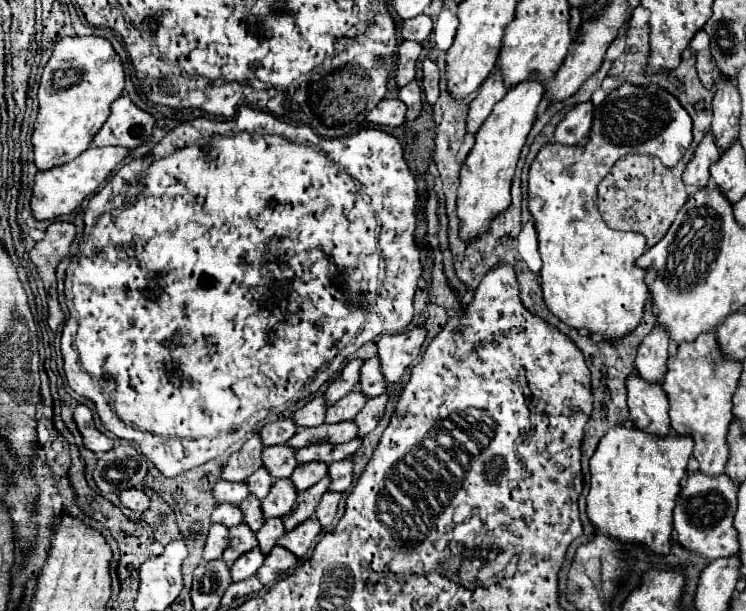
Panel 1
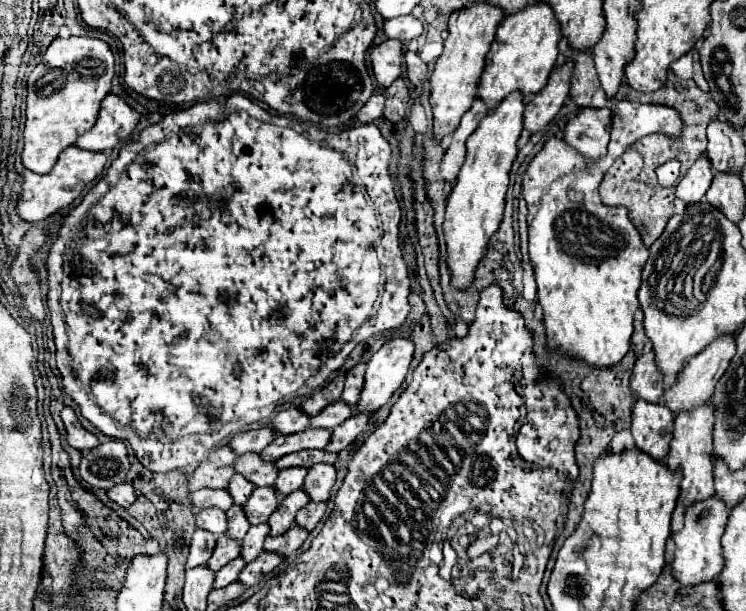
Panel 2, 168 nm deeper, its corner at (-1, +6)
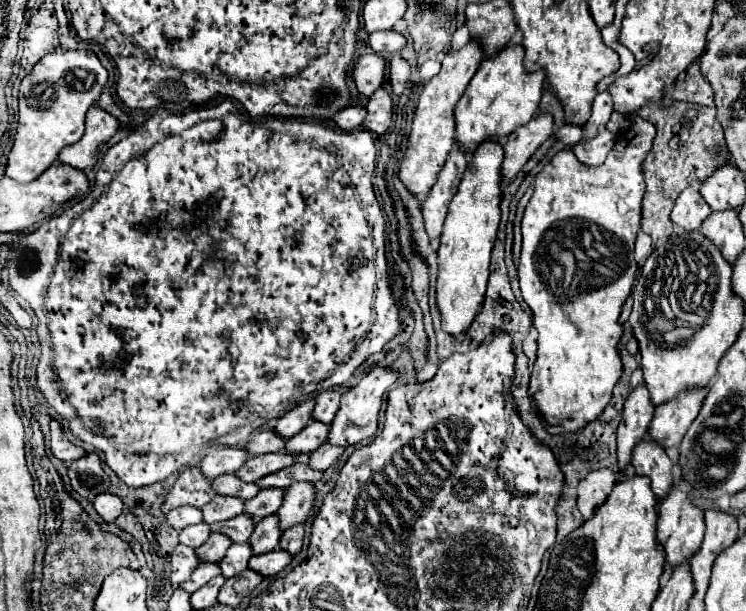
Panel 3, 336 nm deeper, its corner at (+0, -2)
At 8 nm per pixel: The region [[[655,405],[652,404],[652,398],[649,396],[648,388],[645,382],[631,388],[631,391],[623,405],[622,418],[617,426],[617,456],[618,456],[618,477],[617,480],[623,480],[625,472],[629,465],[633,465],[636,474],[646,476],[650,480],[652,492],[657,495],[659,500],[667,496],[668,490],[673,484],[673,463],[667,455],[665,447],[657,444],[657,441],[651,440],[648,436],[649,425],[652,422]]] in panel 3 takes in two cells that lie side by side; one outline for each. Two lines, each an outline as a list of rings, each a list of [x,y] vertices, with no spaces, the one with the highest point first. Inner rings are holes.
[[[645,382],[631,388],[623,405],[622,418],[617,426],[617,456],[618,477],[623,480],[625,472],[631,465],[632,451],[640,440],[648,435],[649,425],[652,422],[655,405],[649,396]]]
[[[645,436],[632,451],[631,465],[636,469],[636,474],[649,478],[652,492],[659,500],[667,496],[673,484],[674,467],[665,447]]]

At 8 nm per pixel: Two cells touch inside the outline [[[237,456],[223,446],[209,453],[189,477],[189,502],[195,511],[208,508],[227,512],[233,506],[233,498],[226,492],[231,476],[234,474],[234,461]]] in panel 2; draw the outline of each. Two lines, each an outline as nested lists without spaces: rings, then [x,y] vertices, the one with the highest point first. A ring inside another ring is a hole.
[[[223,446],[209,453],[189,477],[189,492],[198,489],[226,489],[231,476],[234,474],[234,461],[237,456],[230,452],[229,447]]]
[[[198,489],[196,492],[190,492],[189,502],[195,511],[216,508],[227,512],[230,506],[233,506],[233,498],[229,496],[226,489]]]

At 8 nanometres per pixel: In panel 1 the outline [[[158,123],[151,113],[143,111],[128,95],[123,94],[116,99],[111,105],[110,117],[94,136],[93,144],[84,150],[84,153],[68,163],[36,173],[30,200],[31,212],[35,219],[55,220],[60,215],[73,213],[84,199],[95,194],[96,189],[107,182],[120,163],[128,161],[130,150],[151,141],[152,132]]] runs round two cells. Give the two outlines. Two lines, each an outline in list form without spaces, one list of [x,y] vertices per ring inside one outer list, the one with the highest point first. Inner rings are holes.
[[[123,94],[112,103],[110,117],[94,136],[93,144],[98,147],[121,145],[136,149],[151,141],[158,123],[151,113],[143,111],[128,95]]]
[[[91,144],[79,157],[68,162],[52,167],[47,171],[38,171],[35,175],[30,208],[37,221],[55,220],[60,215],[73,213],[89,195],[103,186],[108,178],[115,173],[120,163],[126,162],[130,150],[121,145],[98,147]]]

